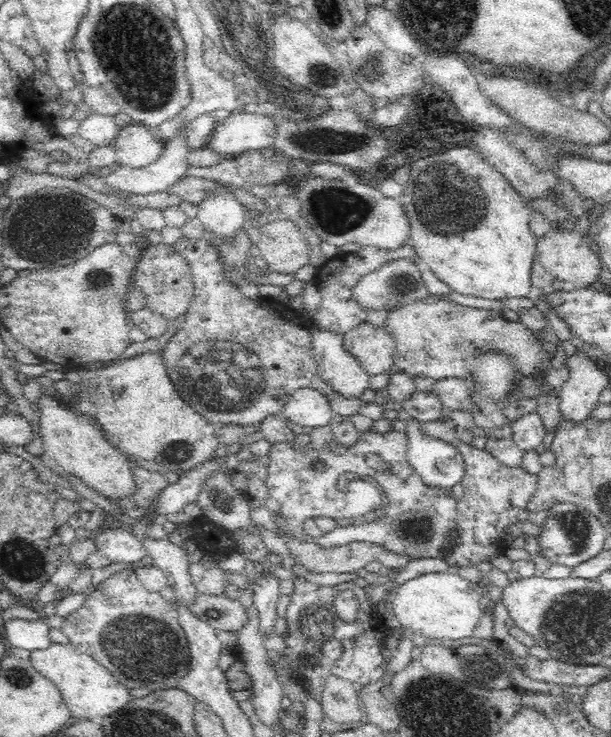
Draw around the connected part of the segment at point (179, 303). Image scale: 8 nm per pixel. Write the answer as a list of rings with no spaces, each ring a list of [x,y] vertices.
[[[162,242],[149,243],[142,249],[142,257],[138,259],[133,272],[133,283],[142,288],[146,295],[146,307],[158,313],[166,320],[177,319],[186,314],[193,297],[194,277],[188,261],[172,248]]]

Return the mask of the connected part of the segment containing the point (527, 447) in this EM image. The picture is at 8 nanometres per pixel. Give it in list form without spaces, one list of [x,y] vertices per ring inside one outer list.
[[[536,411],[525,414],[512,422],[510,427],[513,431],[514,442],[523,452],[535,451],[547,434],[542,418]]]

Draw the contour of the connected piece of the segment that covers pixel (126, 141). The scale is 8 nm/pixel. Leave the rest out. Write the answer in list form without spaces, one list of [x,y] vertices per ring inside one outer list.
[[[134,122],[130,124],[130,126],[126,126],[126,128],[120,130],[120,134],[116,136],[116,144],[114,144],[114,149],[118,152],[117,163],[130,168],[144,168],[156,162],[156,160],[160,158],[164,147],[165,143],[158,141],[158,139],[154,137],[153,128]]]

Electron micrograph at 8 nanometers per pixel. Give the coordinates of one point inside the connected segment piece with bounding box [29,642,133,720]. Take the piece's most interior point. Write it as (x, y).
(87, 695)

